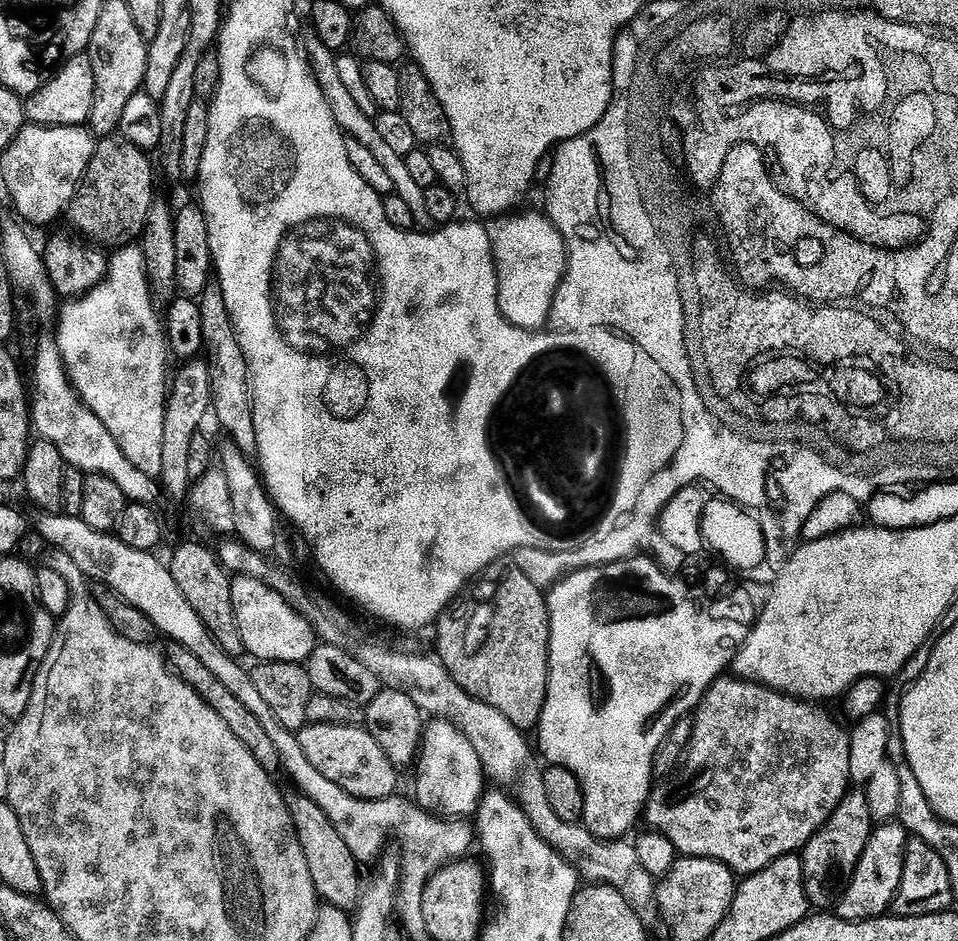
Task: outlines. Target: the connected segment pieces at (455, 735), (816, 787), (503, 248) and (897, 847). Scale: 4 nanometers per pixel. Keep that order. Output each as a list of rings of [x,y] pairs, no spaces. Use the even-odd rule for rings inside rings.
[[[433,719],[425,727],[418,753],[418,769],[420,773],[416,776],[415,803],[426,809],[428,812],[445,818],[468,818],[473,815],[482,803],[480,795],[484,792],[486,777],[482,762],[475,753],[474,746],[467,740],[467,735],[460,732],[451,721],[446,719]]]
[[[721,678],[713,682],[708,693],[700,700],[700,707],[695,709],[692,741],[686,751],[686,762],[684,776],[692,780],[688,784],[688,792],[676,796],[669,802],[666,797],[653,794],[648,797],[646,809],[646,820],[649,820],[651,827],[661,832],[668,841],[676,848],[681,857],[697,856],[708,860],[717,860],[732,869],[733,873],[747,878],[753,872],[761,872],[766,866],[770,866],[775,860],[783,856],[790,856],[799,853],[804,845],[808,843],[817,830],[838,810],[838,806],[849,795],[850,788],[850,748],[849,737],[840,736],[840,728],[823,712],[823,707],[815,703],[802,700],[794,696],[786,696],[783,692],[773,692],[755,682],[747,682],[739,678]]]
[[[519,212],[493,219],[488,237],[492,243],[492,259],[496,262],[500,312],[514,326],[525,324],[531,327],[544,320],[548,301],[553,299],[554,292],[564,281],[564,273],[568,270],[568,247],[564,244],[564,235],[547,215]]]
[[[900,822],[881,823],[868,839],[866,850],[856,867],[848,889],[836,905],[834,912],[842,920],[875,920],[892,907],[896,891],[903,882],[904,853],[908,850],[910,833]]]

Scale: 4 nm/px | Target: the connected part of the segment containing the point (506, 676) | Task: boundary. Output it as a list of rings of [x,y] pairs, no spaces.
[[[515,570],[498,577],[492,588],[466,601],[457,612],[452,611],[445,611],[434,628],[439,661],[466,695],[504,714],[522,733],[530,733],[539,725],[548,697],[548,601],[542,588]]]

